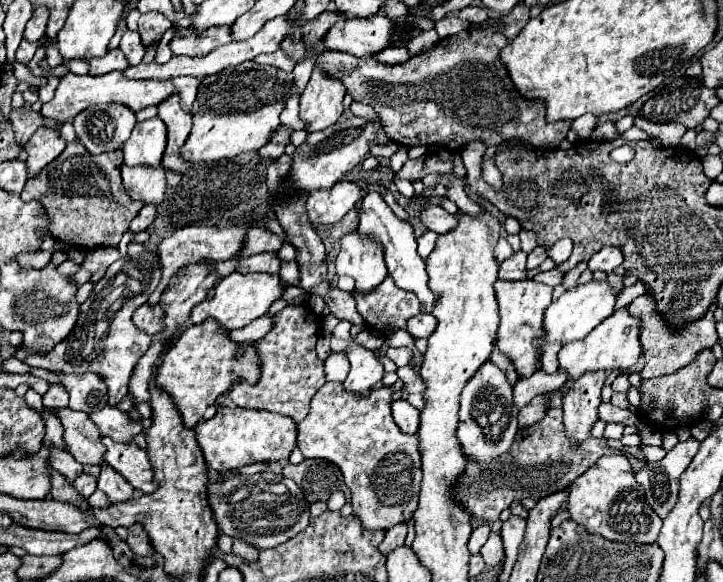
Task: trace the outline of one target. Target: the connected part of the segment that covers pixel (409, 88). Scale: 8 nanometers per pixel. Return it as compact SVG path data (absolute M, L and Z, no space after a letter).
M468 28L458 32L456 36L440 40L432 50L420 52L412 56L404 64L380 64L374 58L356 58L346 52L328 50L316 56L314 68L324 72L330 78L342 80L346 86L346 94L352 96L354 102L370 104L388 134L390 140L402 146L444 146L446 150L460 152L470 142L480 140L488 148L496 148L500 142L510 138L520 138L524 142L532 142L536 148L556 148L568 134L570 122L546 122L544 120L544 108L542 102L530 102L522 96L518 96L514 84L510 84L508 72L504 64L500 62L500 50L506 46L508 40L504 34L492 30L492 28Z

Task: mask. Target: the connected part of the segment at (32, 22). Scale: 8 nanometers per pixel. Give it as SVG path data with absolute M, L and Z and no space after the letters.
M36 8L34 14L32 14L32 18L30 18L28 24L26 24L24 40L28 40L28 42L38 42L38 40L44 36L46 20L48 20L48 12L46 12L46 8Z

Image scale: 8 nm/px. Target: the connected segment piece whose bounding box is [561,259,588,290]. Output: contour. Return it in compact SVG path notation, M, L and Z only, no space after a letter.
M588 259L584 260L584 262L580 262L576 268L572 268L569 272L567 272L563 278L562 286L567 290L571 290L578 286L577 280L584 270L587 269Z

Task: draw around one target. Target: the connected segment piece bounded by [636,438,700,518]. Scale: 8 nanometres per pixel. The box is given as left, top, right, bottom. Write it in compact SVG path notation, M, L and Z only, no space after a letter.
M696 438L678 442L660 462L648 462L646 468L636 474L636 480L646 490L648 504L654 508L654 512L658 512L660 518L666 518L670 508L676 504L678 478L688 468L698 448L700 442Z

